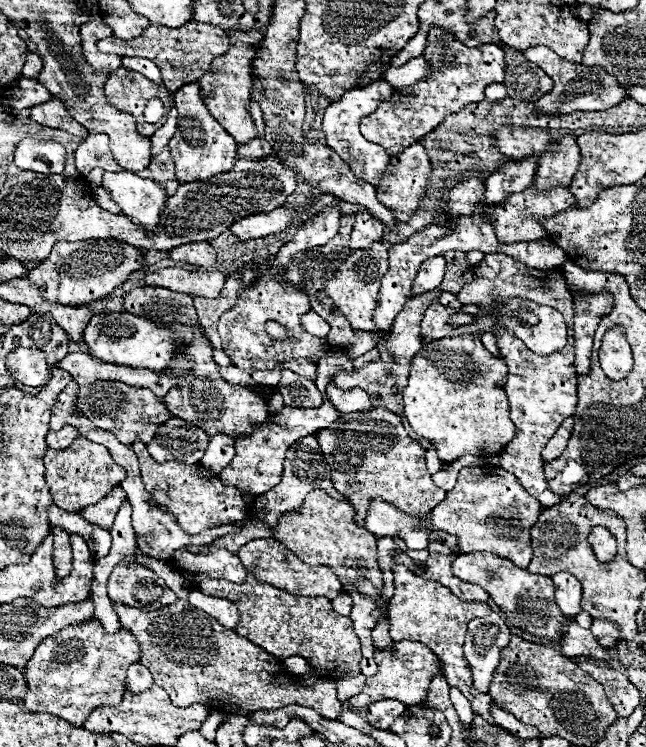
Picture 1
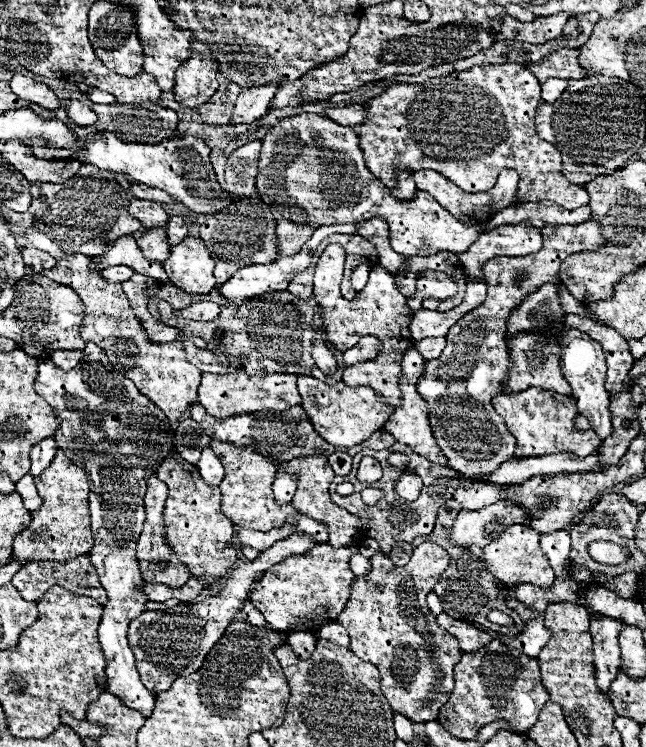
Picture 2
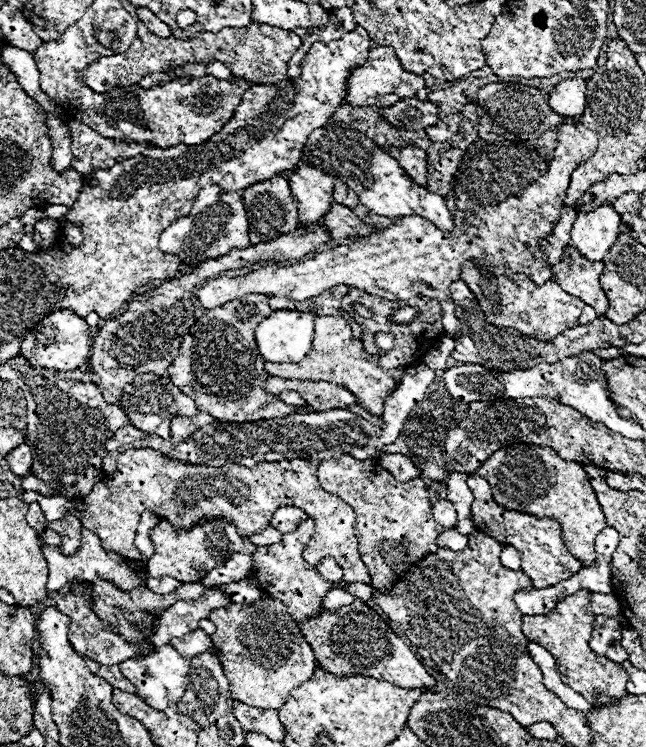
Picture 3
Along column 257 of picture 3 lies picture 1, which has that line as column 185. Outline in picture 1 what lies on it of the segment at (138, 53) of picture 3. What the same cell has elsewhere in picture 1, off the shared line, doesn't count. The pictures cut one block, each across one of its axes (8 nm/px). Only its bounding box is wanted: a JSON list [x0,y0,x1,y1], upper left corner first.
[98,22,232,92]

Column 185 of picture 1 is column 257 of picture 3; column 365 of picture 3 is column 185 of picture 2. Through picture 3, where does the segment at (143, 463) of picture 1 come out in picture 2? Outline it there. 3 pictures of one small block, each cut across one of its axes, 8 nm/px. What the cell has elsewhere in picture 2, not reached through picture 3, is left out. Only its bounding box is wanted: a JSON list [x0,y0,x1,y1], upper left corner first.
[136,476,190,588]

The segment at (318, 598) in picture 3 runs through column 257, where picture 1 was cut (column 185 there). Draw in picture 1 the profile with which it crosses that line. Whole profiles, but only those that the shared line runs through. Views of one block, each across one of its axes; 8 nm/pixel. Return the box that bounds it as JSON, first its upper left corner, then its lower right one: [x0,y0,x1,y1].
[168,548,246,588]

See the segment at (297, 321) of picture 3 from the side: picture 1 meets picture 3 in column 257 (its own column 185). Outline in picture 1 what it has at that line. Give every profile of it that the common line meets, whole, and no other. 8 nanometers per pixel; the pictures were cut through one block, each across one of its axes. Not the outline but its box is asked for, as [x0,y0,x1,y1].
[82,312,192,372]

